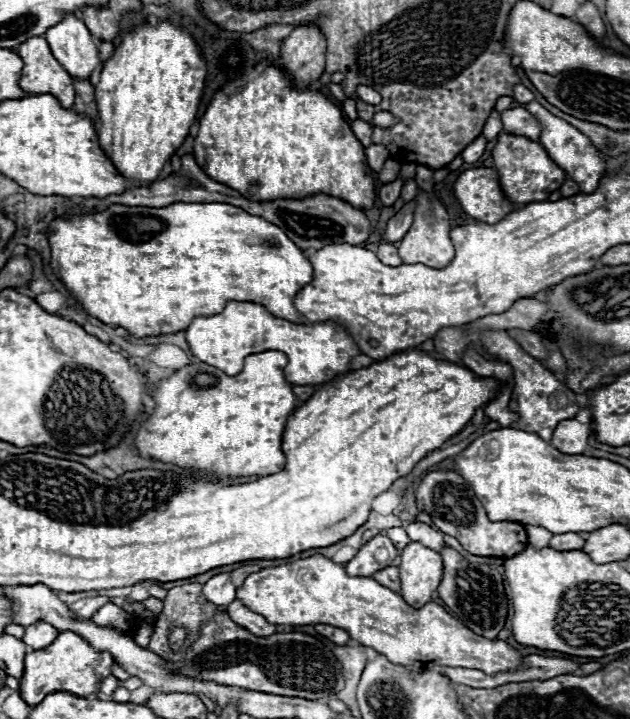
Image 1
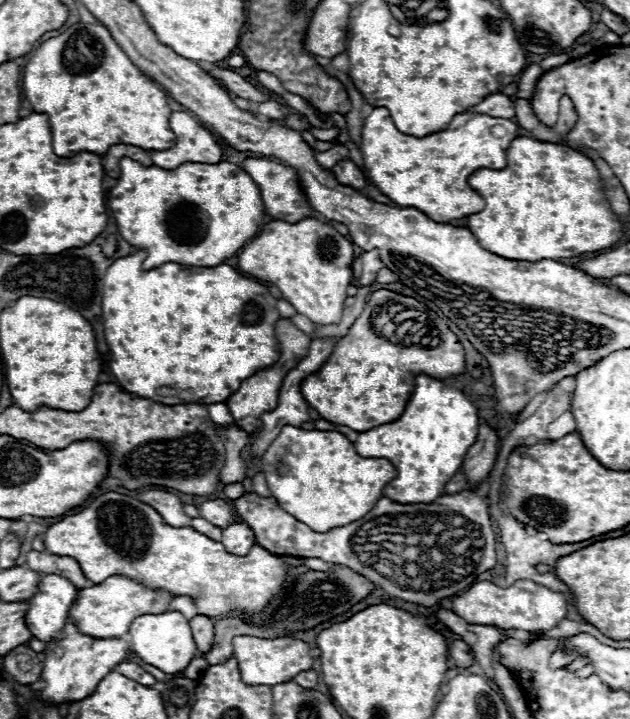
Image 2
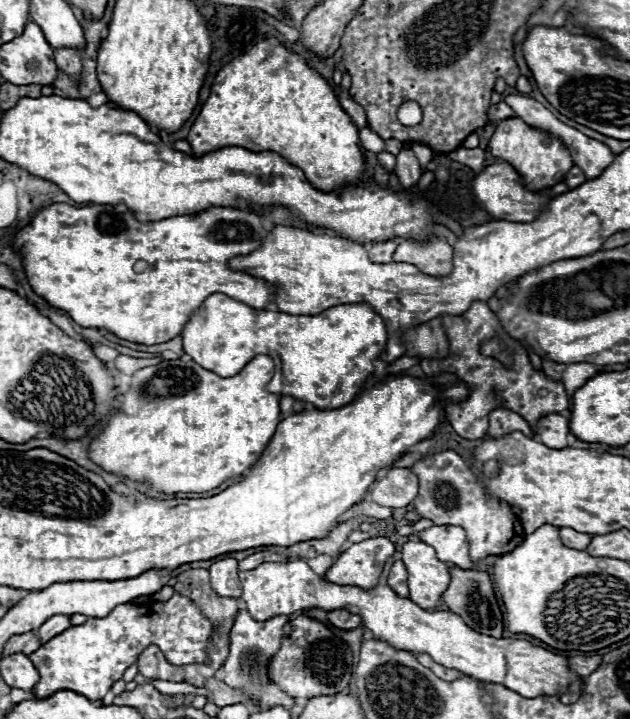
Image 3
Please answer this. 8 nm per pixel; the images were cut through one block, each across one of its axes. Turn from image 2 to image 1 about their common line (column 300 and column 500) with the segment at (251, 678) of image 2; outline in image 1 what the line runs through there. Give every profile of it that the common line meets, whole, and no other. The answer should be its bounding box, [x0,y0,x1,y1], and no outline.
[236,556,522,674]

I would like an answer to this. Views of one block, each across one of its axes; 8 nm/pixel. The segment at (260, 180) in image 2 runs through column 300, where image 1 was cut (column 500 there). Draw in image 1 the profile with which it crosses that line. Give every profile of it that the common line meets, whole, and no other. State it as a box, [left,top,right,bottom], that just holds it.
[454,168,518,224]

